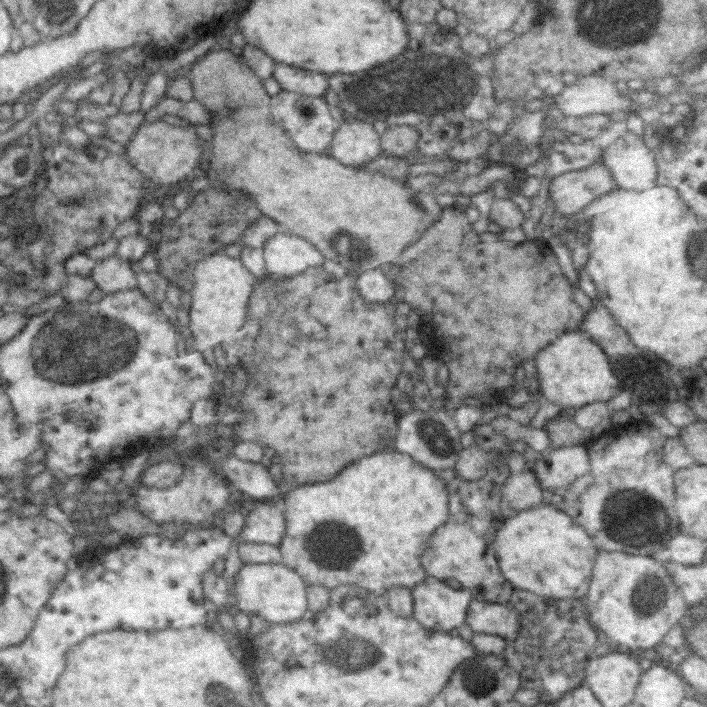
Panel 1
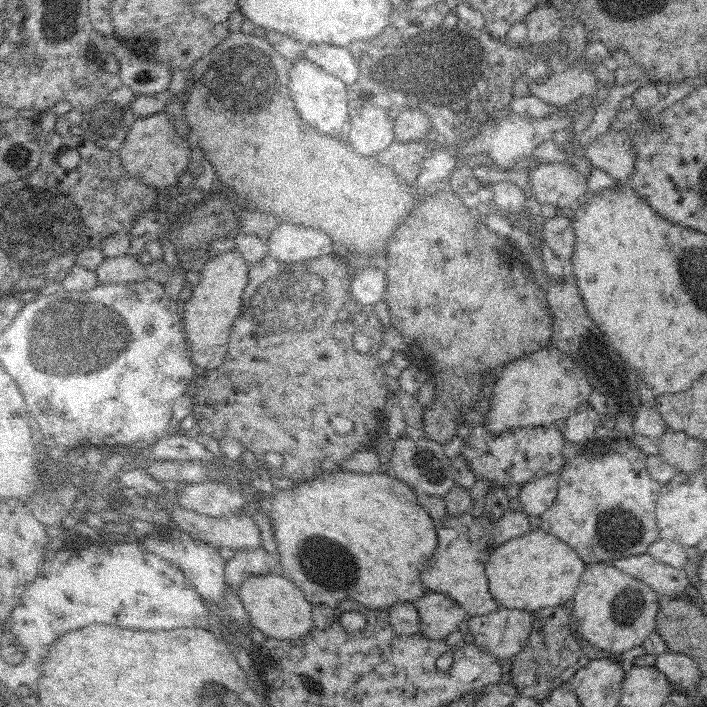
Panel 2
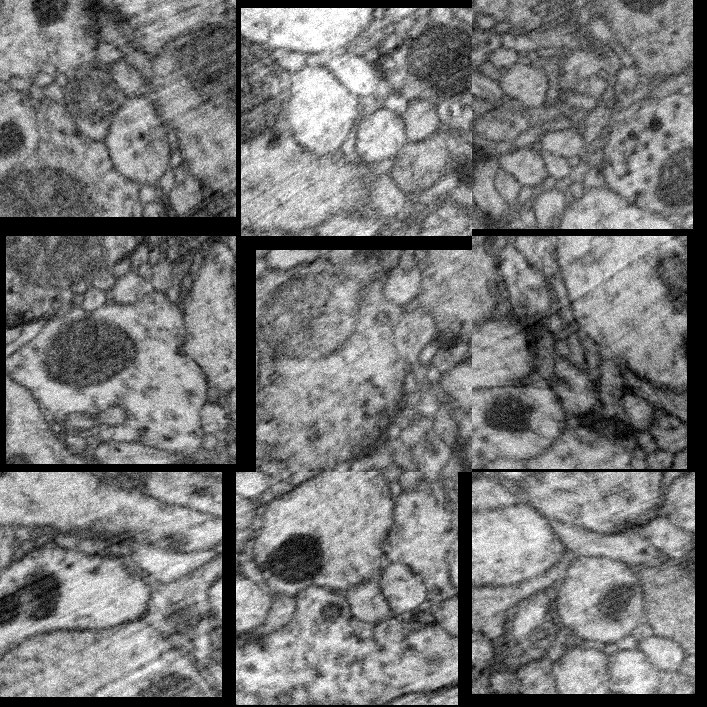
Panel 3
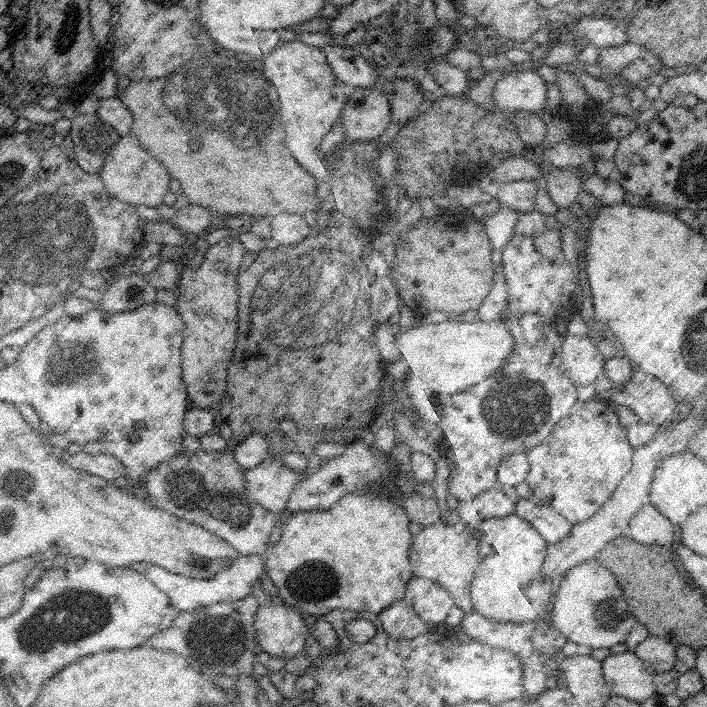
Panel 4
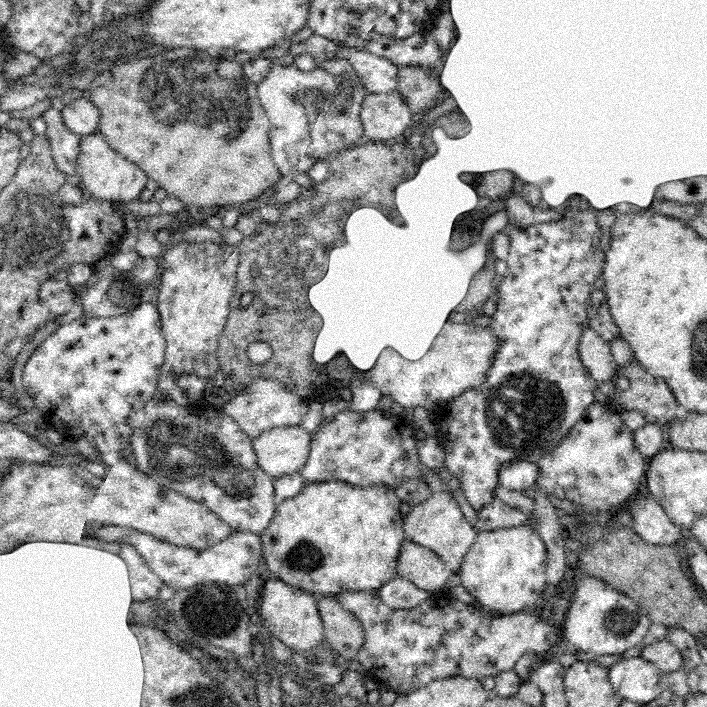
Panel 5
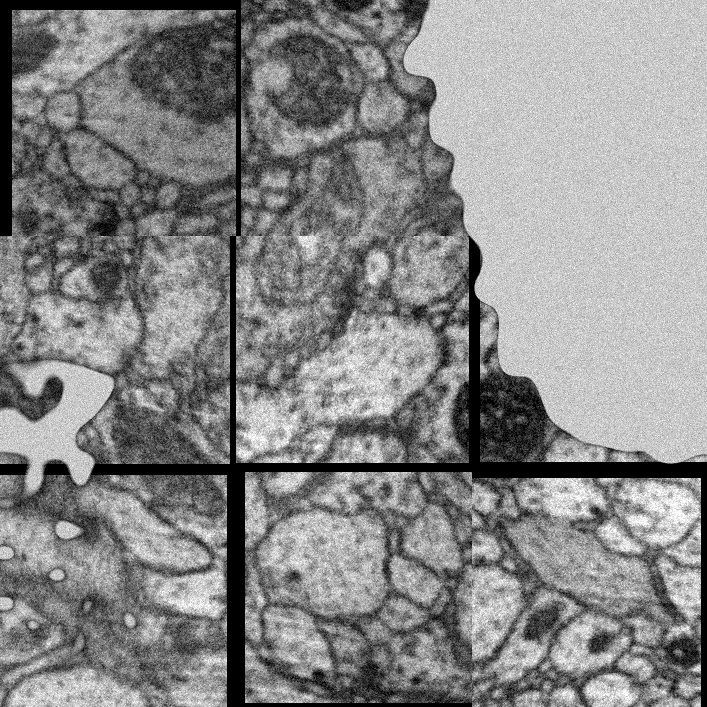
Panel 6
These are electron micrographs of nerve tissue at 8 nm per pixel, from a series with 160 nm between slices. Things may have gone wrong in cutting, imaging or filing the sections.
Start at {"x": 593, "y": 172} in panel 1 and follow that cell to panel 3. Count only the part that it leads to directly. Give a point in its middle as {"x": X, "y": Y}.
{"x": 528, "y": 168}

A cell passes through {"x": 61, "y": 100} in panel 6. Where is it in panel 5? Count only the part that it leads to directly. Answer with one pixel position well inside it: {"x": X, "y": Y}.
{"x": 82, "y": 117}

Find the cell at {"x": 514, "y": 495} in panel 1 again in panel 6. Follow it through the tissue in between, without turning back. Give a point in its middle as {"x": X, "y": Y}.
{"x": 477, "y": 547}

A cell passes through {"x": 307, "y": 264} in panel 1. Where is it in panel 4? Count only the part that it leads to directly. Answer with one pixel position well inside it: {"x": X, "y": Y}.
{"x": 287, "y": 230}

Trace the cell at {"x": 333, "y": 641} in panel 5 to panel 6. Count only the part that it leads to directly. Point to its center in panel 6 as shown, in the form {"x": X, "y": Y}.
{"x": 351, "y": 648}

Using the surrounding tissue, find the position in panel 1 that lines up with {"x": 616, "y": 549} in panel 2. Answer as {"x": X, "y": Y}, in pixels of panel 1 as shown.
{"x": 629, "y": 540}

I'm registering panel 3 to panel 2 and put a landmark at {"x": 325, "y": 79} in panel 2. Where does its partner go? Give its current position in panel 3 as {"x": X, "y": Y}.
{"x": 331, "y": 93}

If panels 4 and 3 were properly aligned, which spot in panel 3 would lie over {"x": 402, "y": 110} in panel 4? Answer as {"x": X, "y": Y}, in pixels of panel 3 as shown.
{"x": 418, "y": 121}

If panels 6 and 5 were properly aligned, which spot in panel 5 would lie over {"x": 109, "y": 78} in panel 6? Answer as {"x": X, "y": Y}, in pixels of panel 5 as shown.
{"x": 109, "y": 90}

